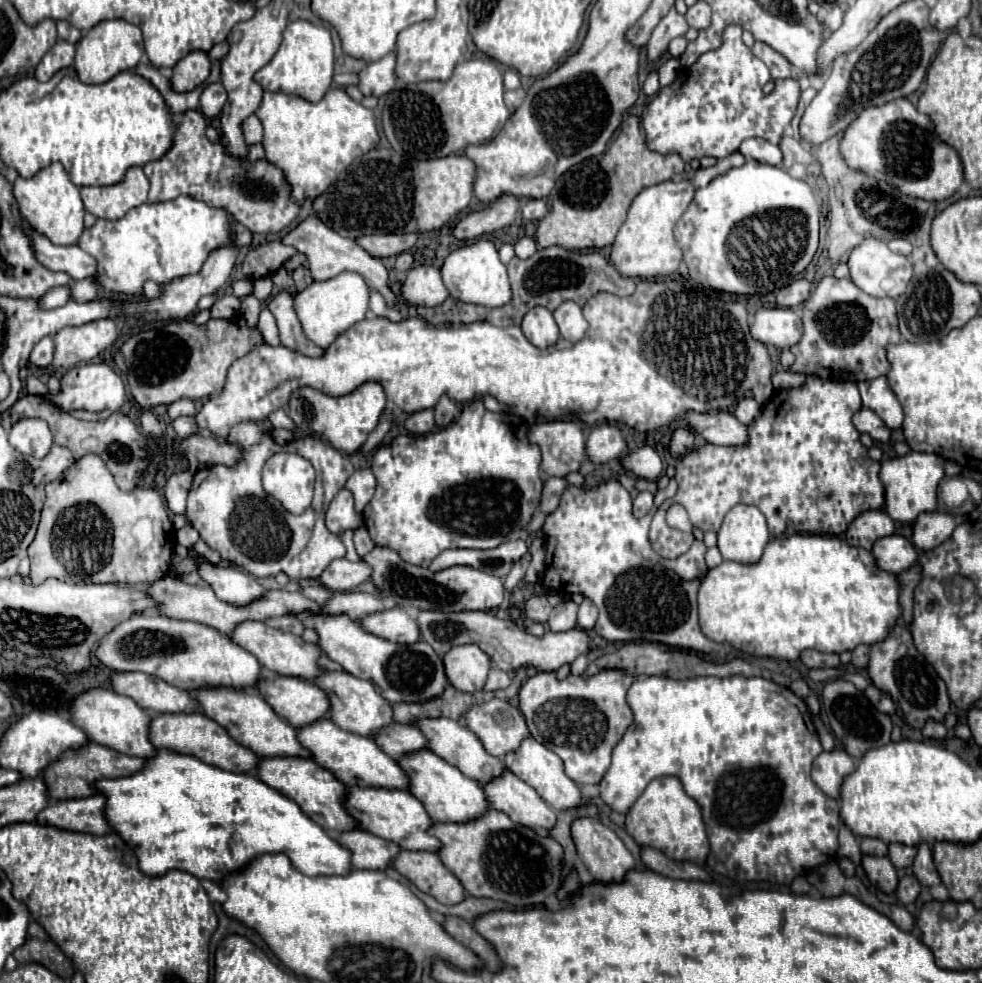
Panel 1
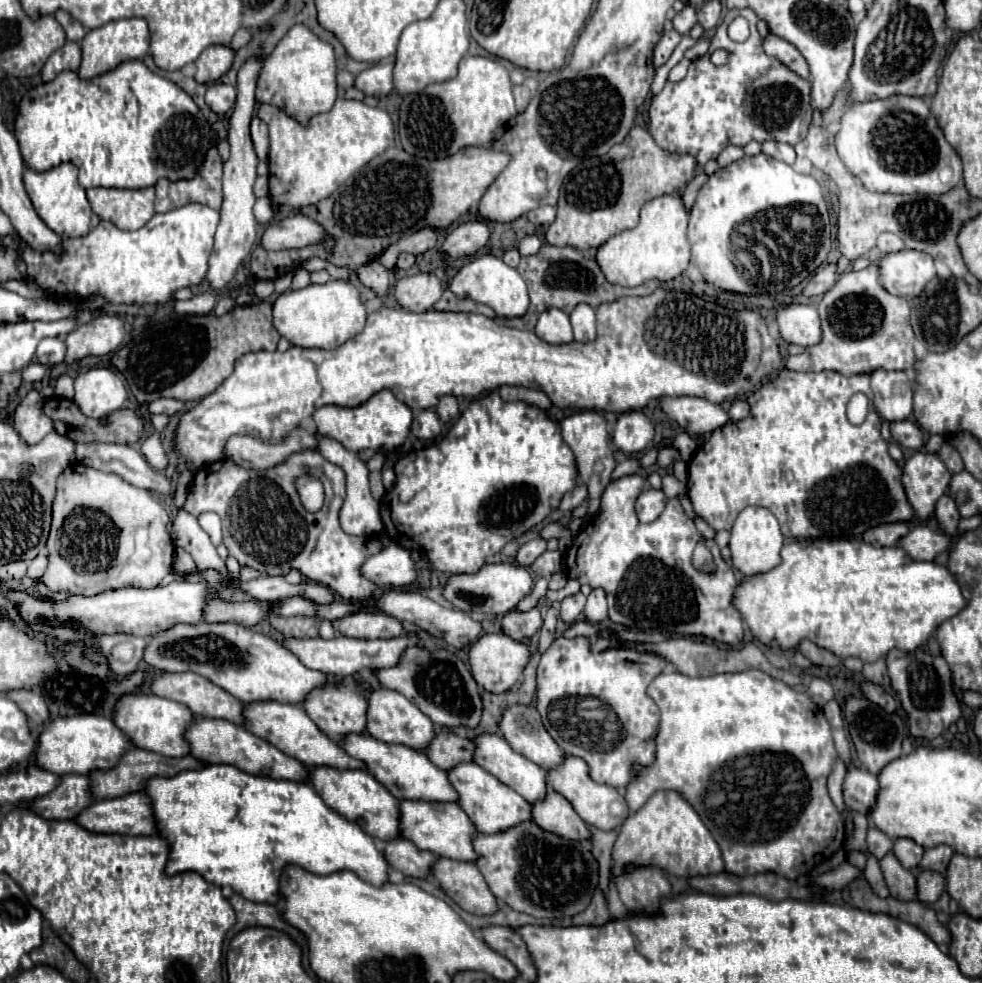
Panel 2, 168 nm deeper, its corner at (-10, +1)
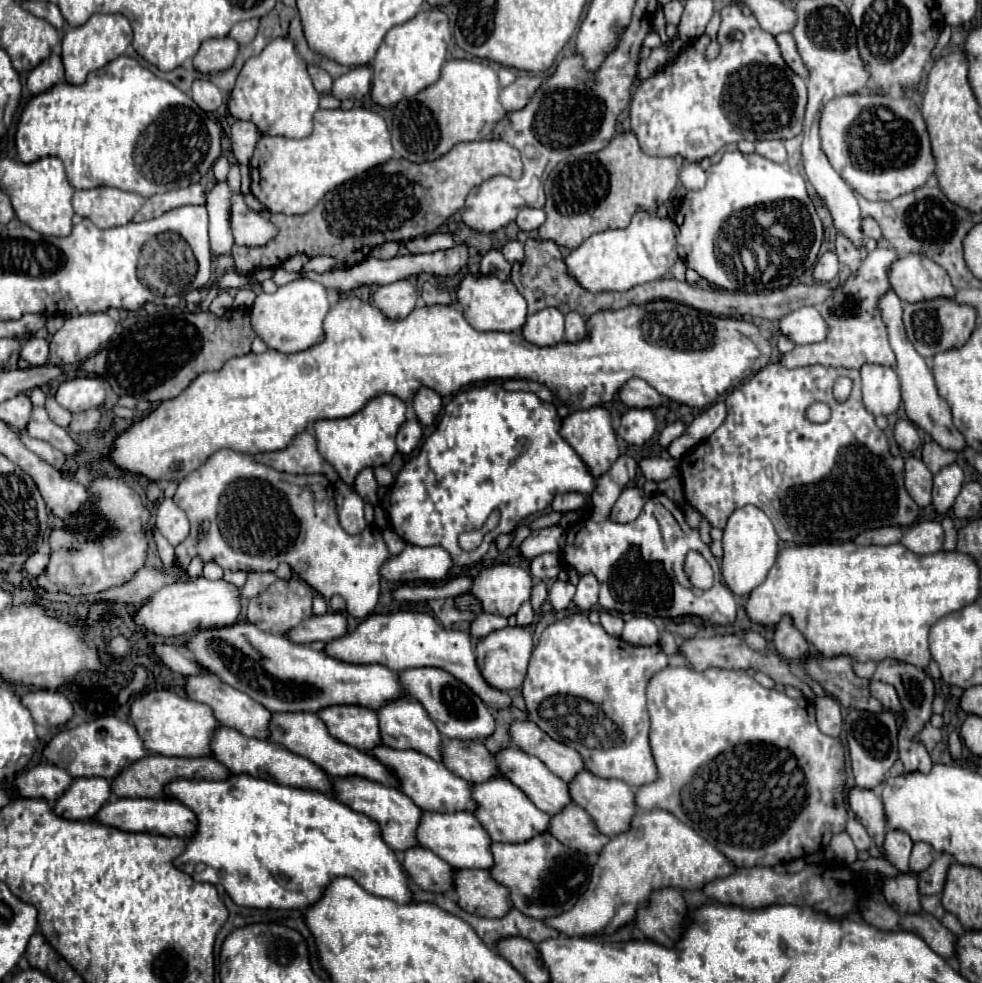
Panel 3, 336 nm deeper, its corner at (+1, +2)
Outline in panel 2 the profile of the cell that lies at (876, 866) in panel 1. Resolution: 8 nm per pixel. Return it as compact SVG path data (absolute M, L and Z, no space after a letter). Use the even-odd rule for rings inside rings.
M893 853L881 859L881 871L885 875L887 887L891 897L901 901L915 901L917 899L917 879L911 871L907 871Z

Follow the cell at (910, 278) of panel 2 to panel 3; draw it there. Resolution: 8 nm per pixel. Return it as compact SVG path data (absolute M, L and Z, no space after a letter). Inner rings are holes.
M908 254L894 260L888 268L890 288L904 302L920 302L922 298L954 298L948 274L922 254Z

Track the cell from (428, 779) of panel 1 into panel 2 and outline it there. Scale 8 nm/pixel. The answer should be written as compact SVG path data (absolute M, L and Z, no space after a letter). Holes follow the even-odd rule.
M461 763L461 765L457 765L453 771L449 771L449 781L459 793L461 809L471 817L471 821L477 825L477 829L481 833L485 833L485 835L507 831L509 827L515 827L517 823L533 821L531 803L525 801L521 795L517 795L511 787L501 783L497 777L487 773L477 763Z

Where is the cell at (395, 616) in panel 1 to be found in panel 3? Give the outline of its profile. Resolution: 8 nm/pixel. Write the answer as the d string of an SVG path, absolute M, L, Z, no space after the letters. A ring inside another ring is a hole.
M326 612L322 616L312 616L306 622L302 622L302 626L298 626L298 630L294 630L294 634L286 634L292 642L314 642L314 640L322 640L322 642L330 642L334 638L340 638L348 632L348 618L342 612Z

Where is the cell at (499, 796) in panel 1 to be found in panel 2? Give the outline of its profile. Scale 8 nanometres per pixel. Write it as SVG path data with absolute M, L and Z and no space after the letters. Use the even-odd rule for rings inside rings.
M549 791L545 801L533 805L533 819L541 829L565 839L591 839L589 825L577 815L573 805L555 791Z

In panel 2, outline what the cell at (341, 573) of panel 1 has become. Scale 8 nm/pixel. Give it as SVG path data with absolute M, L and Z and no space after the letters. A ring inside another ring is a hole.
M389 543L381 553L369 557L361 571L383 587L407 587L419 575L409 551L397 543Z

